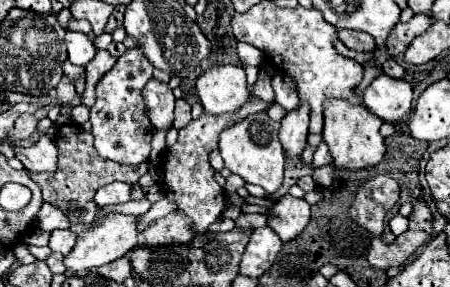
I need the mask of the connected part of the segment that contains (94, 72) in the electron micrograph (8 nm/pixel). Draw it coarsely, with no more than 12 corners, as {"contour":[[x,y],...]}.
{"contour":[[97,50],[87,64],[85,106],[93,106],[97,80],[113,68],[117,58]]}

